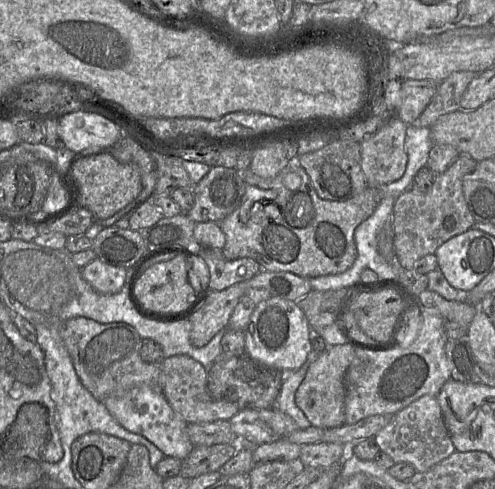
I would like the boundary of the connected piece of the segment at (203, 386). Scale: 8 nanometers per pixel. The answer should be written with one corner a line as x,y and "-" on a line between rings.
185,354
164,358
160,363
159,386
171,407
187,423
210,423
230,420
239,407
228,401
216,399
207,385
207,369
198,361

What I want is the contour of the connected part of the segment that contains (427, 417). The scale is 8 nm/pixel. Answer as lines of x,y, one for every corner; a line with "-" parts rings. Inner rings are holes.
424,395
395,413
376,435
380,450
396,463
411,464
416,472
426,472
456,451
445,425
437,396

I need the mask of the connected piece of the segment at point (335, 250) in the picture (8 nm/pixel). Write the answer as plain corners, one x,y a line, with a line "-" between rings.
295,157
288,161
288,164
283,168
278,175
273,179
264,179
260,176
254,174
249,168
240,172
240,177
246,183
245,194
243,195
239,206
222,221
219,222
219,225
226,236
226,243
222,249
222,254
227,260
236,260
240,258
251,258
258,262
258,264
266,271
270,272
291,272
300,277
311,279
319,276
325,275
336,275
345,272
348,270
354,263
357,258
357,248
354,241
354,232
355,229
366,219
368,219
375,209
380,204
383,199
383,194
380,188
367,187
360,194
350,198
346,201
329,201
321,199
309,178
305,170
300,166
299,157

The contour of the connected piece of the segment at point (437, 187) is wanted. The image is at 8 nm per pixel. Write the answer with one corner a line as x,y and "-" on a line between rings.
461,154
444,173
436,175
428,192
408,189
396,198
392,216
393,244
401,268
413,269
418,259
435,254
443,243
473,227
475,220
466,203
462,184
464,177
472,173
477,164
472,157

